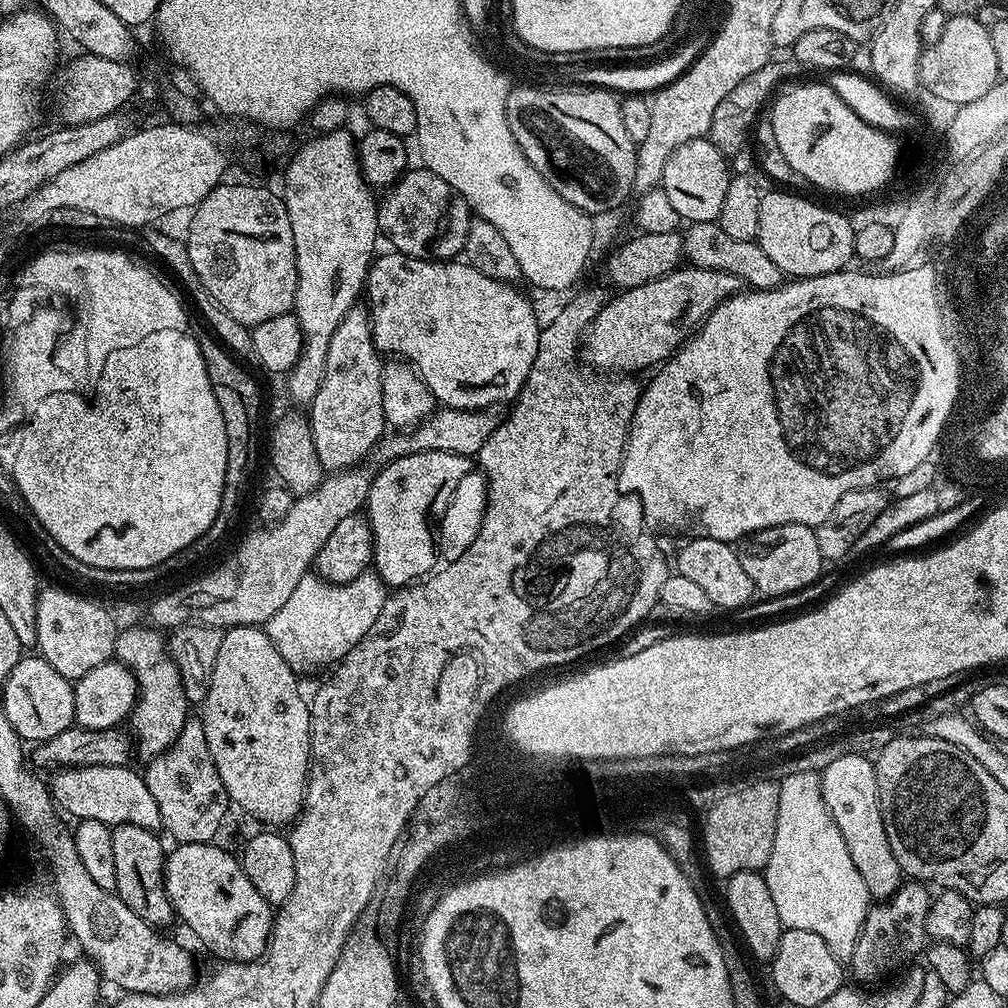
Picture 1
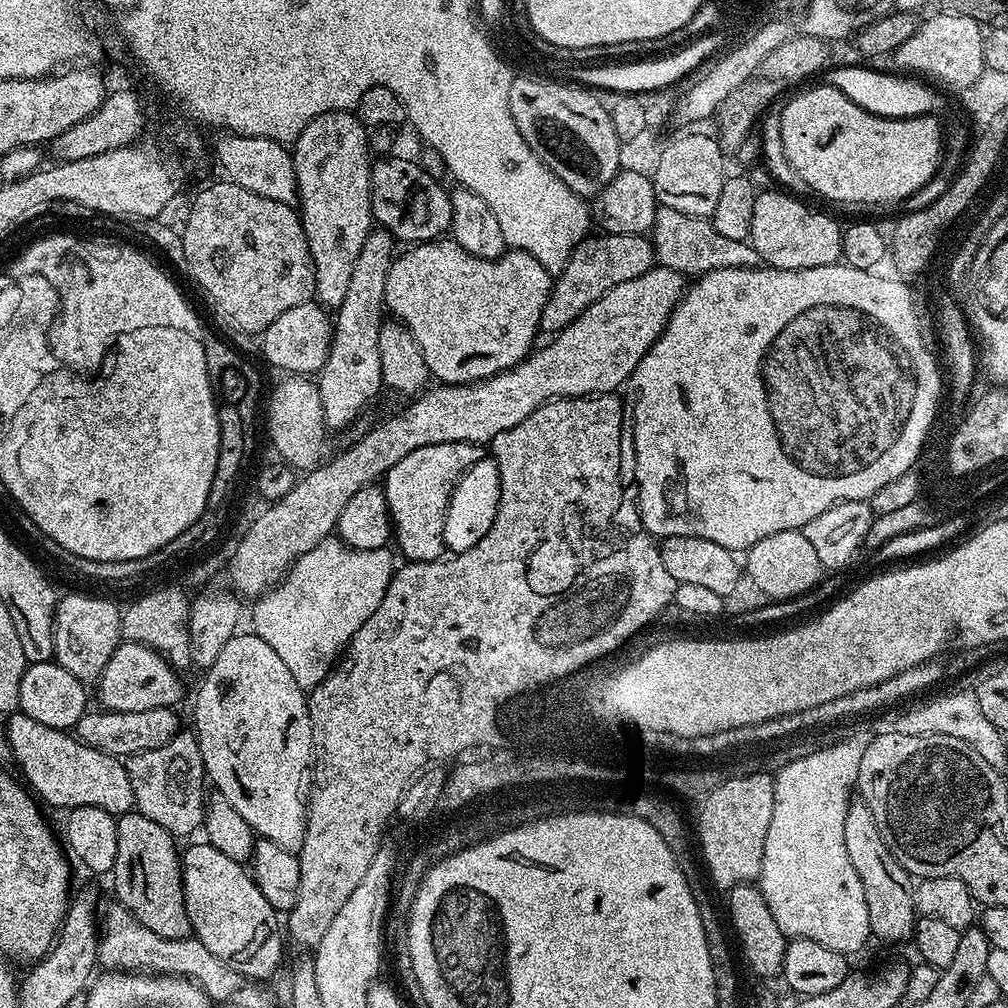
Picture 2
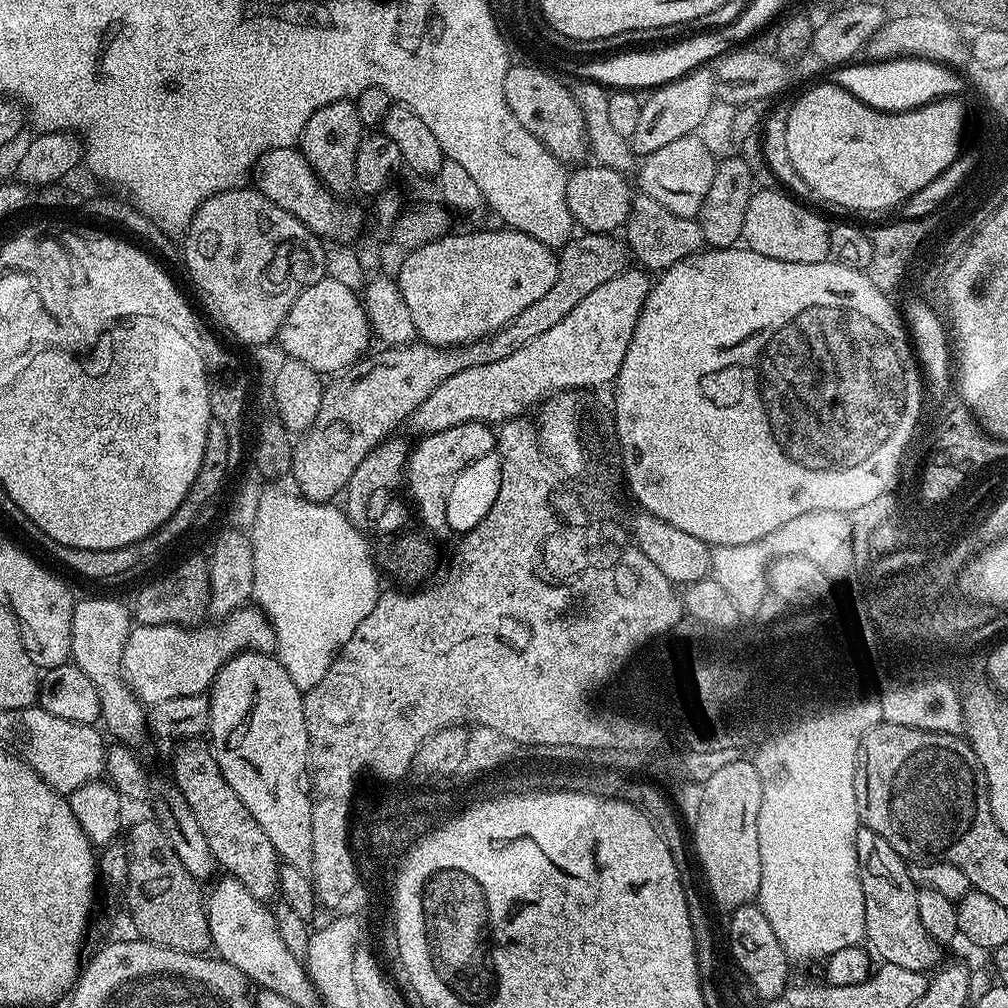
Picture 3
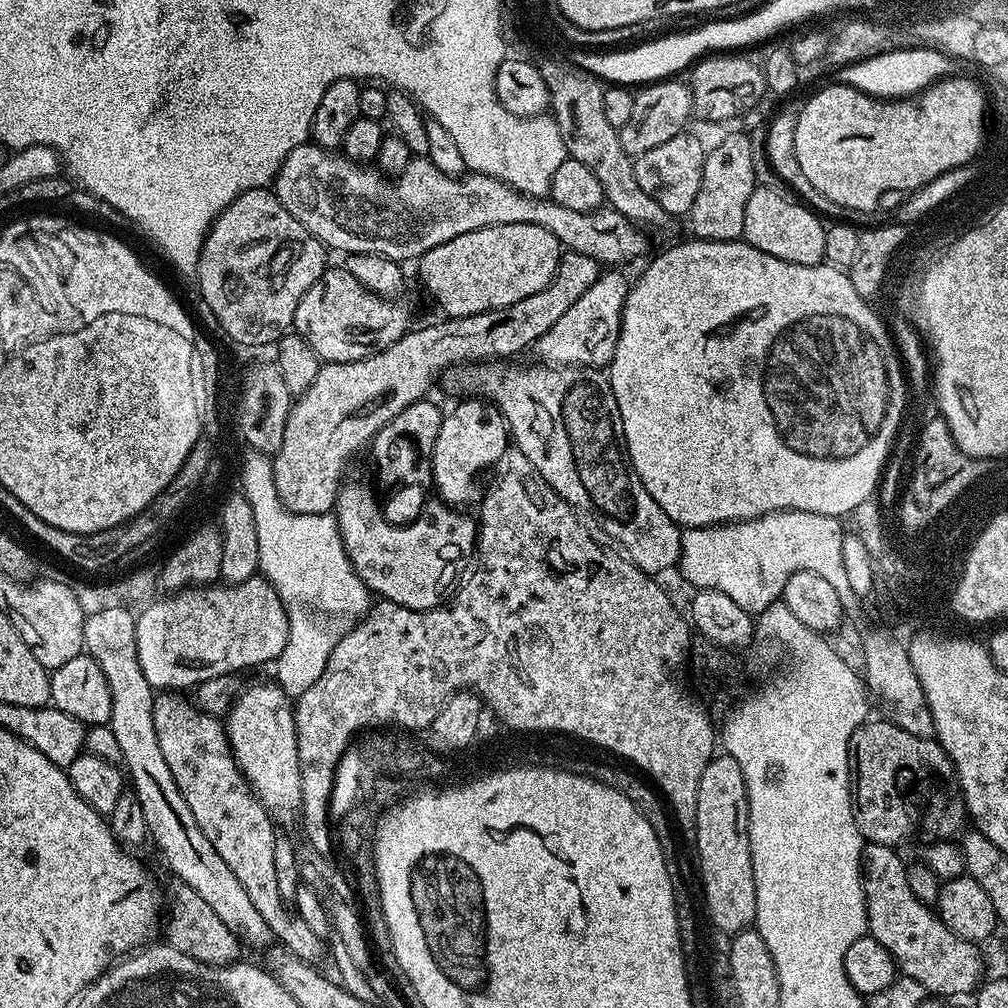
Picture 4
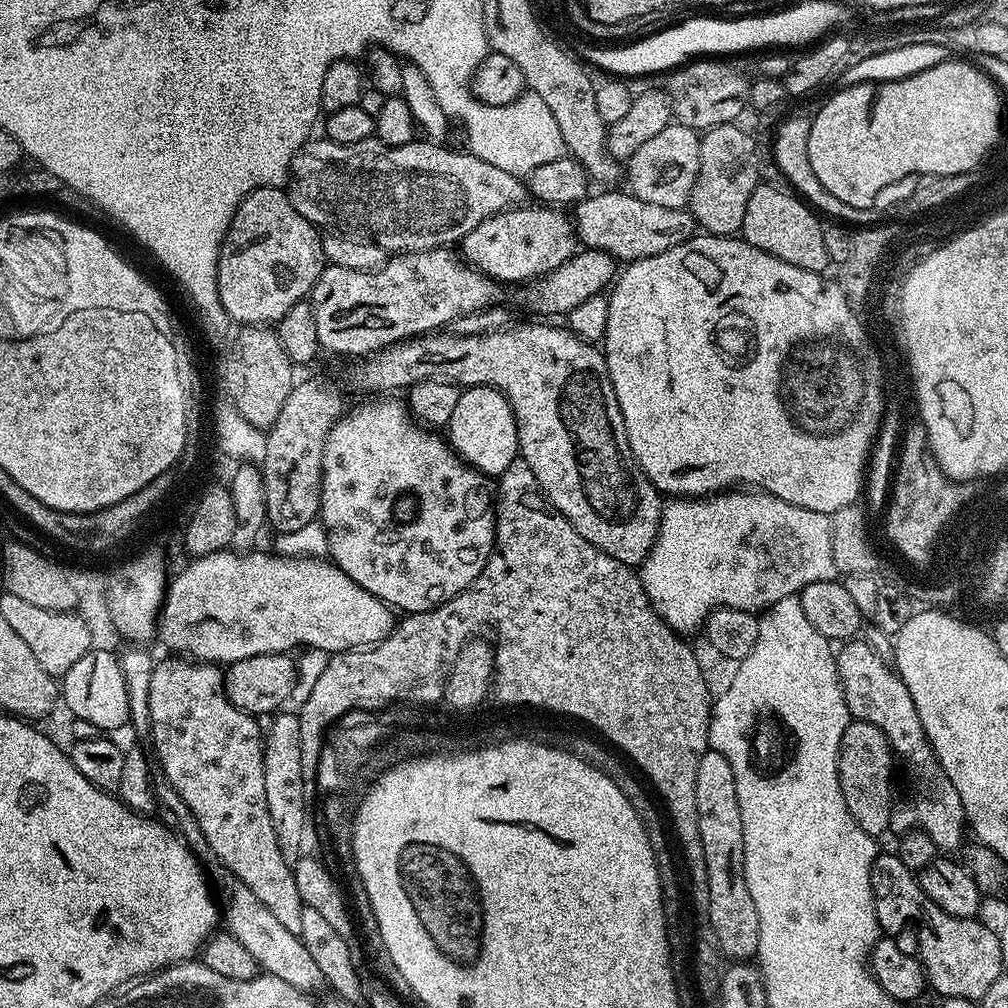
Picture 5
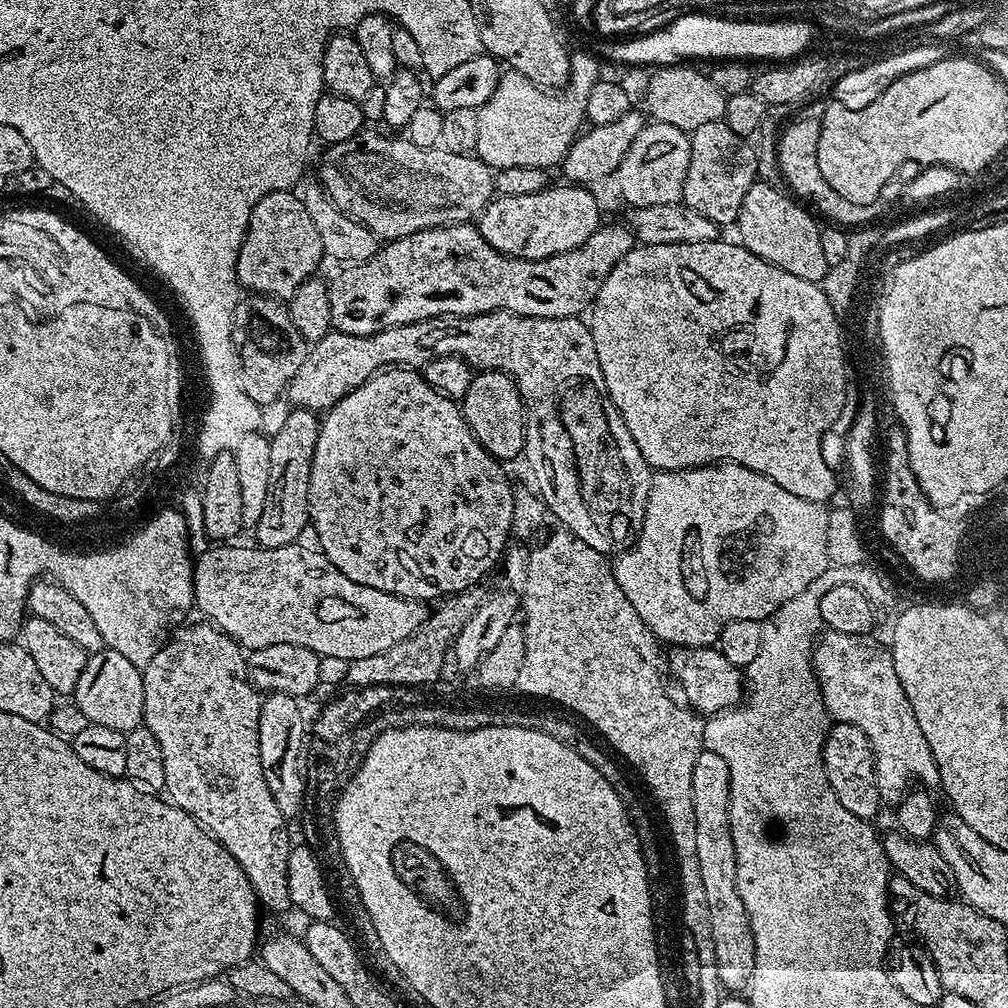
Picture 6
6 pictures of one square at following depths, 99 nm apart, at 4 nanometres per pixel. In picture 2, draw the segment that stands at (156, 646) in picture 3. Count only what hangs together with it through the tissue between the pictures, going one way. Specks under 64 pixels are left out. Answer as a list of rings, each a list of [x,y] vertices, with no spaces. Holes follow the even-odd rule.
[[[122,642],[110,654],[110,662],[106,662],[106,670],[100,675],[94,688],[94,696],[100,699],[99,707],[109,712],[137,712],[138,710],[154,710],[155,708],[172,708],[184,696],[184,684],[180,681],[181,673],[168,662],[167,656],[162,656],[154,649],[144,644]]]

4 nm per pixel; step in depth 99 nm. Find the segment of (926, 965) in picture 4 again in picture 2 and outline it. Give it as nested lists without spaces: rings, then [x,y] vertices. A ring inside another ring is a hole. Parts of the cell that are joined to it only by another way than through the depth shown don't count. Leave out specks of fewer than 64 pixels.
[[[863,802],[849,803],[846,810],[844,837],[846,838],[846,854],[850,858],[850,862],[854,862],[854,870],[862,882],[862,894],[866,894],[866,910],[870,914],[872,936],[875,939],[889,940],[892,944],[898,943],[899,940],[911,941],[918,919],[914,894],[912,893],[914,880],[913,877],[908,875],[906,869],[900,865],[900,860],[894,858],[894,854],[890,854],[890,846],[886,846],[886,842],[874,822],[874,814],[870,814],[870,806],[866,806]]]

